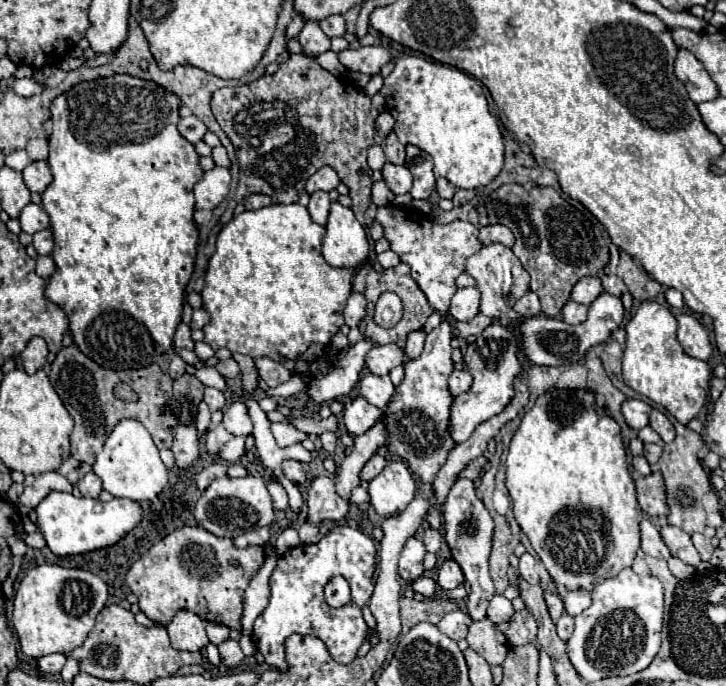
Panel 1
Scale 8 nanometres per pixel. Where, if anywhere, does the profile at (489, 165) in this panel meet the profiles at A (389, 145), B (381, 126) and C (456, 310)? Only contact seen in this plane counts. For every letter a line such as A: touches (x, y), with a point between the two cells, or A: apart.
A: touches (398, 138)
B: touches (392, 117)
C: apart

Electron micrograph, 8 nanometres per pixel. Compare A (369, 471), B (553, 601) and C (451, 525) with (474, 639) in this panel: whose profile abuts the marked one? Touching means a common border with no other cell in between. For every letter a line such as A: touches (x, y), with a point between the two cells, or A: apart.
A: apart
B: apart
C: touches (478, 620)

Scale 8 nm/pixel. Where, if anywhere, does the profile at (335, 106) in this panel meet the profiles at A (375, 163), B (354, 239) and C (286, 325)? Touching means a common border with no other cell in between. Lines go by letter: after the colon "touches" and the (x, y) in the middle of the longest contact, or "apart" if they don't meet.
A: touches (367, 155)
B: touches (358, 219)
C: touches (285, 203)

